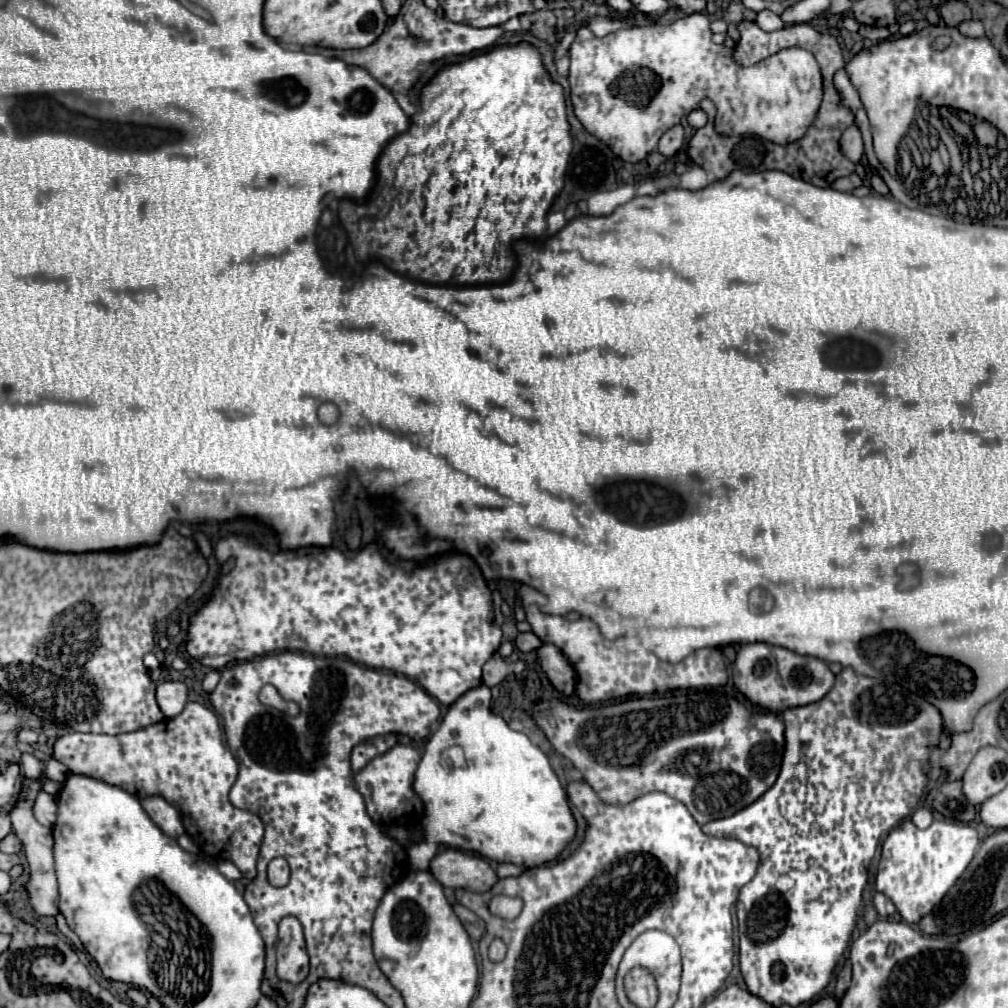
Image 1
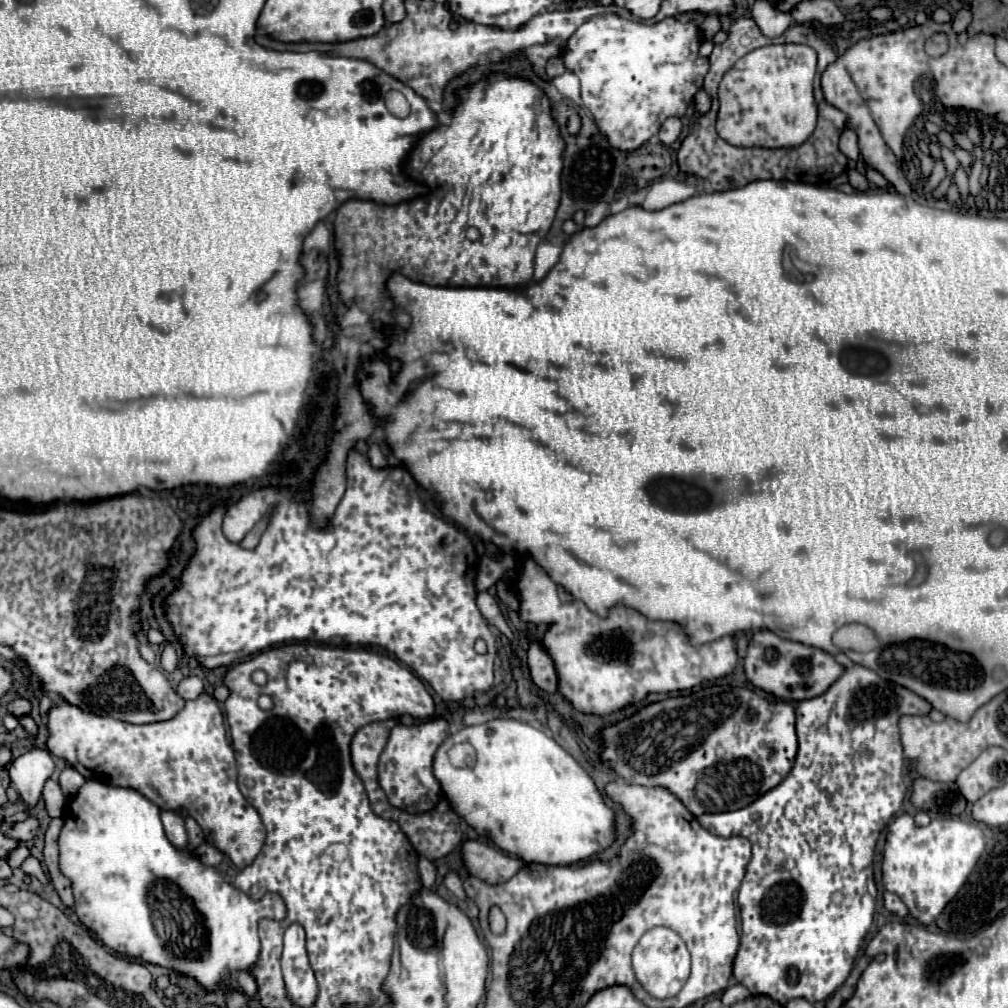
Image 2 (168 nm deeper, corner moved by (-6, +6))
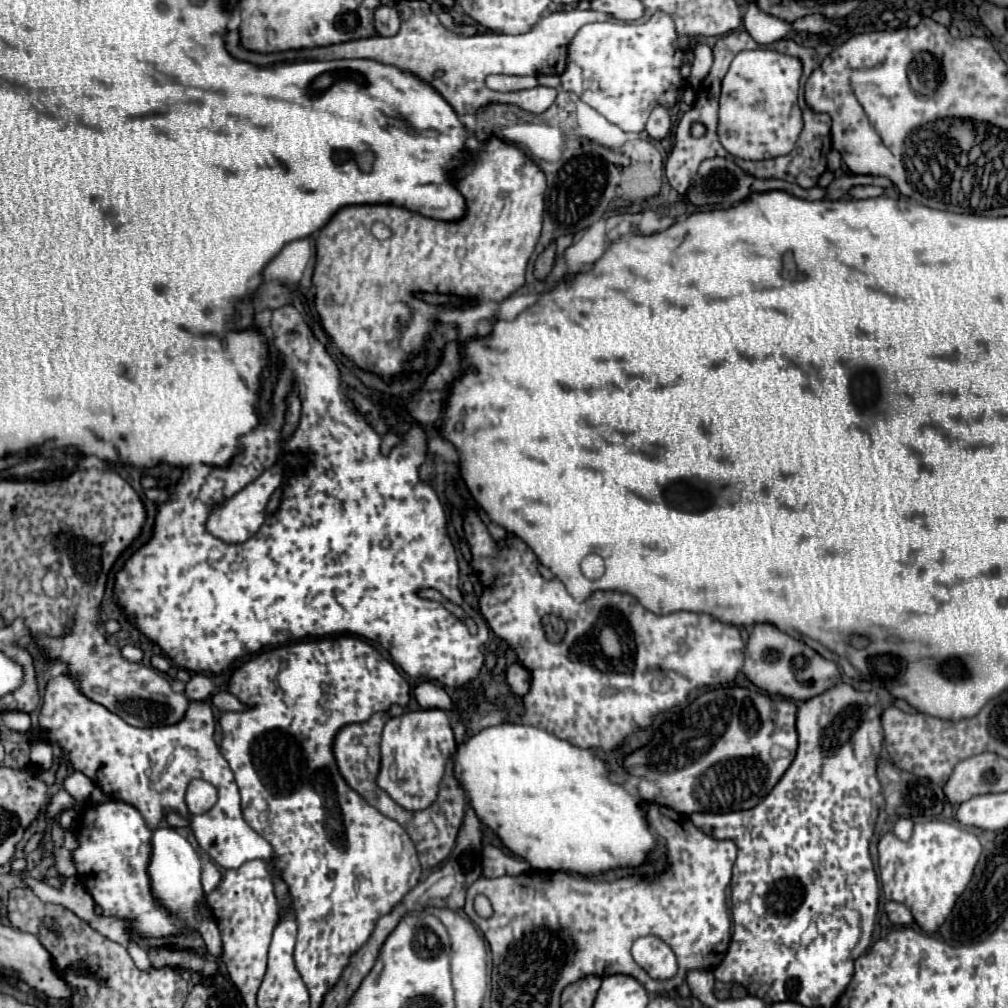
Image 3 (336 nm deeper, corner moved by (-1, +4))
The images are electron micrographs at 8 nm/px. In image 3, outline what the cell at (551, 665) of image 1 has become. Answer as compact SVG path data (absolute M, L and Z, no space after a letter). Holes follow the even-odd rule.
M514 663L508 667L506 681L516 695L526 695L530 691L530 671L522 663Z

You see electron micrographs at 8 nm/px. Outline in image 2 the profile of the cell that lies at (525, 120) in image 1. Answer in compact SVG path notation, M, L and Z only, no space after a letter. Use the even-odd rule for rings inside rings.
M491 75L489 79L481 79L479 83L467 87L461 91L461 103L457 107L457 111L453 113L453 121L451 125L439 125L437 129L421 135L421 139L417 141L413 153L407 159L405 165L405 173L413 175L417 181L423 181L429 187L427 195L415 197L411 201L403 201L397 205L357 205L357 201L345 201L335 215L335 249L337 249L337 259L339 259L339 273L337 273L337 287L339 287L339 299L343 301L345 307L353 307L357 305L361 311L373 315L375 311L379 311L387 299L387 277L393 275L395 271L405 275L411 281L419 281L425 285L439 285L439 287L503 287L503 289L515 289L521 285L527 285L533 277L533 263L535 263L535 251L537 245L545 239L553 219L555 219L555 211L559 205L559 195L561 195L561 151L563 151L563 141L559 137L559 129L555 119L551 117L551 103L549 99L543 95L543 91L539 87L535 87L531 81L525 79L511 79L505 75ZM469 227L477 227L481 231L481 239L479 241L467 241L465 231Z

